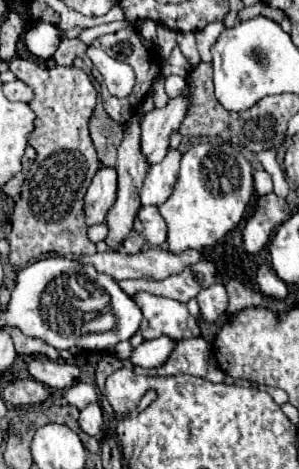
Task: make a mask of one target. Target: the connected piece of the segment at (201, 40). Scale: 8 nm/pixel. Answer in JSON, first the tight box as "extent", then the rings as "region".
{"extent":[197,21,225,61],"region":[[[221,21],[209,23],[205,29],[197,33],[197,49],[203,61],[211,61],[211,45],[217,41],[217,37],[225,31],[225,25]]]}

